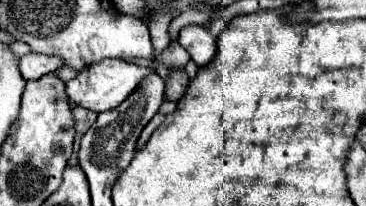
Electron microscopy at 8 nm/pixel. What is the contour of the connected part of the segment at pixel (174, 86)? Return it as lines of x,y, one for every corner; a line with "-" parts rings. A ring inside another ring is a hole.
172,69
166,79
166,101
178,101
188,89
188,75
184,69

